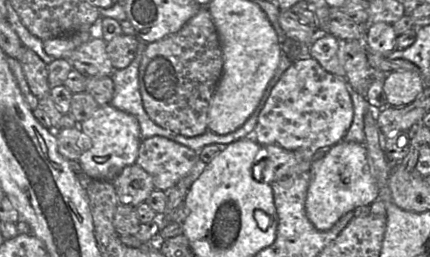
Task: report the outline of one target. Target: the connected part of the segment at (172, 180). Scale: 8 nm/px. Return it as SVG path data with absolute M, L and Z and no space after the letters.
M162 136L143 139L136 164L148 172L157 190L166 191L188 175L199 159L198 152Z

